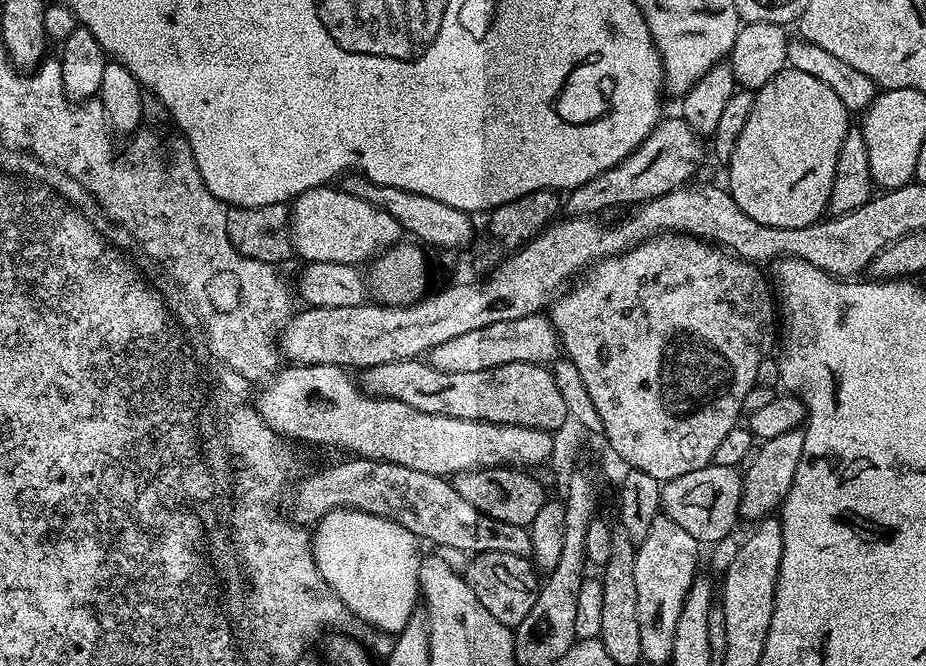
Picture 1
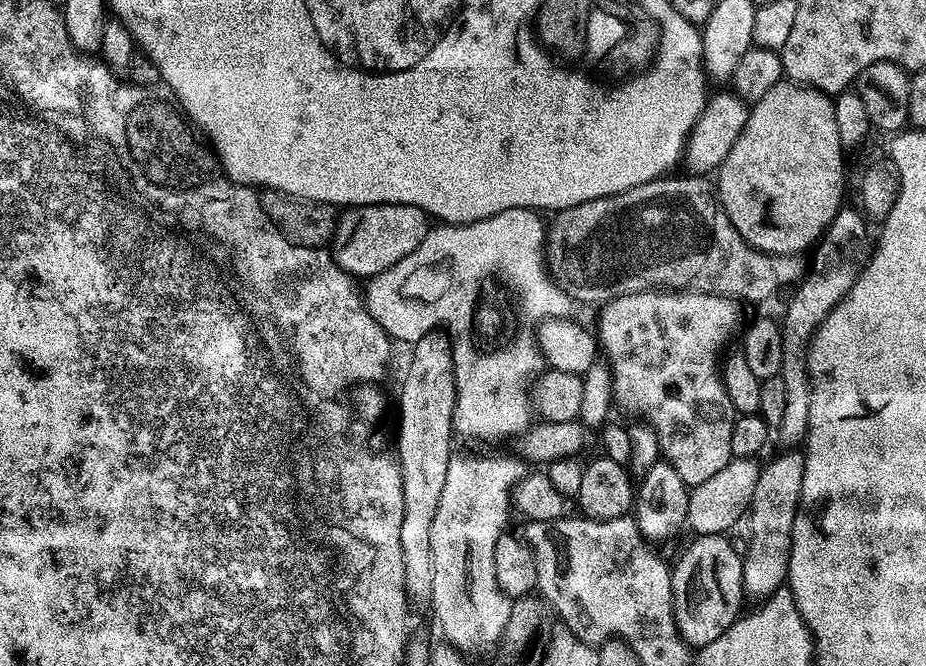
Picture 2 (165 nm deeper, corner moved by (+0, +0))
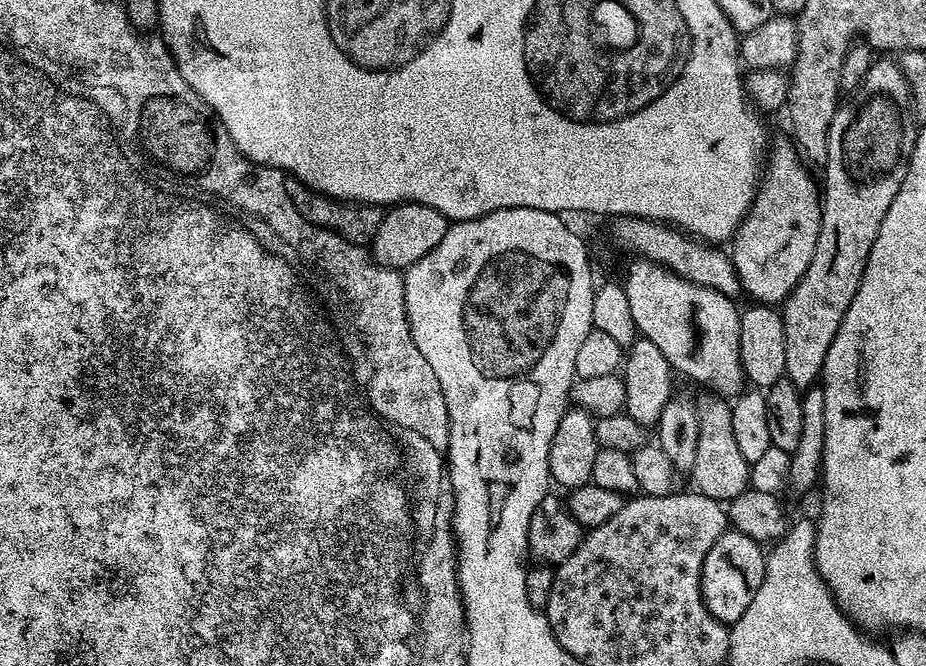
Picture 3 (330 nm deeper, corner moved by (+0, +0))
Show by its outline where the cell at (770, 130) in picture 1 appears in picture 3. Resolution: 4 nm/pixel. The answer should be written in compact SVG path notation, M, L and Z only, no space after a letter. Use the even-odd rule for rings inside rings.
M780 140L777 144L775 141L771 145L766 156L766 167L763 169L762 179L756 190L756 197L752 199L752 207L749 208L744 221L740 223L735 236L730 241L732 265L735 266L736 273L740 276L741 289L745 293L749 292L753 296L751 298L753 301L769 306L776 306L787 300L794 286L798 286L798 282L806 274L814 258L814 250L820 233L822 192L818 187L817 177L815 180L808 173L809 165L802 159L793 141L788 140Z

